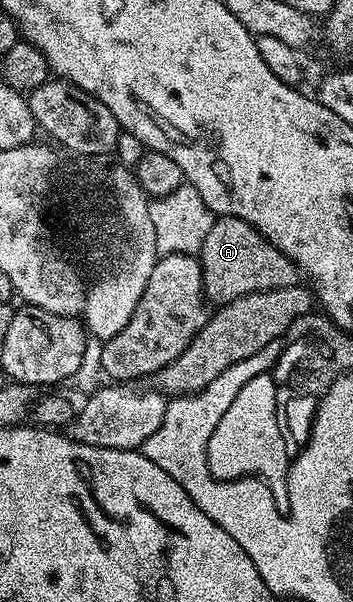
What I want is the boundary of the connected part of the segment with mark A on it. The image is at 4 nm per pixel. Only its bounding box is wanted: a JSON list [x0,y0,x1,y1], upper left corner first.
[198,217,302,308]

